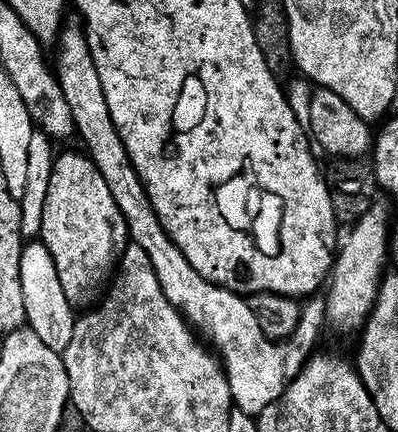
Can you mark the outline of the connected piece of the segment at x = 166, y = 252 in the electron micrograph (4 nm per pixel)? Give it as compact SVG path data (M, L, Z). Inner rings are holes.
M66 26L56 44L57 67L55 74L57 83L67 97L67 105L71 105L71 117L77 126L76 134L85 142L84 150L93 164L107 181L107 189L111 189L111 197L119 207L126 225L129 226L129 239L139 244L147 253L157 274L161 291L169 298L170 303L181 312L190 324L205 327L207 334L213 338L217 346L216 354L225 368L225 376L229 379L229 388L233 394L235 407L251 416L260 415L263 409L271 406L306 363L314 358L318 350L317 342L321 339L321 326L327 323L327 307L316 297L310 298L302 306L301 320L288 339L268 339L259 329L259 321L251 313L248 302L236 291L225 287L216 287L208 283L194 267L183 257L183 253L170 239L169 234L161 226L161 219L151 205L145 186L137 176L129 160L127 149L111 121L111 109L107 109L107 99L103 97L103 83L99 81L99 73L93 64L89 40L80 26ZM314 350L314 351L313 351ZM221 354L221 355L220 355Z

